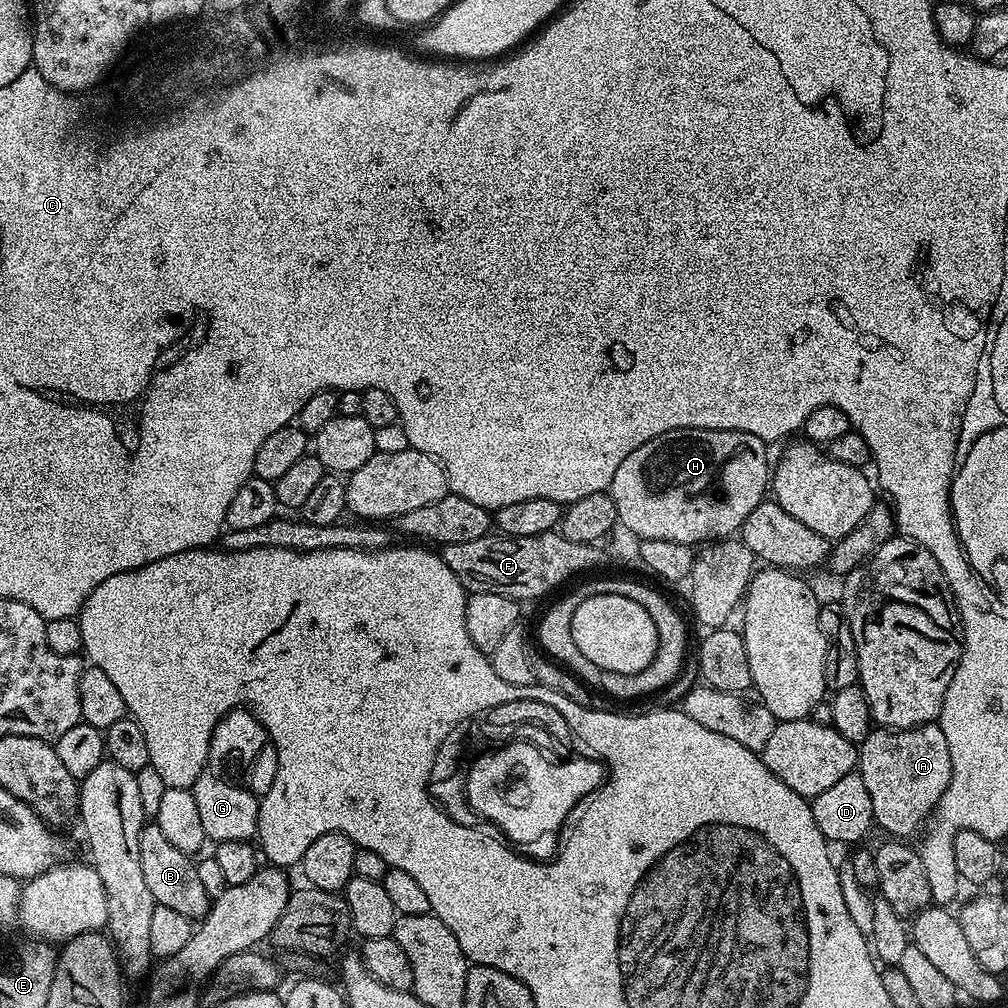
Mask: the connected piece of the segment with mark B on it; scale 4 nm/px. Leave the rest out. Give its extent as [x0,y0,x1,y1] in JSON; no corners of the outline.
[138,822,210,922]

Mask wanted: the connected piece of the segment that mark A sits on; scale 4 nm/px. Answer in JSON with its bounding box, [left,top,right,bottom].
[858,722,952,838]

